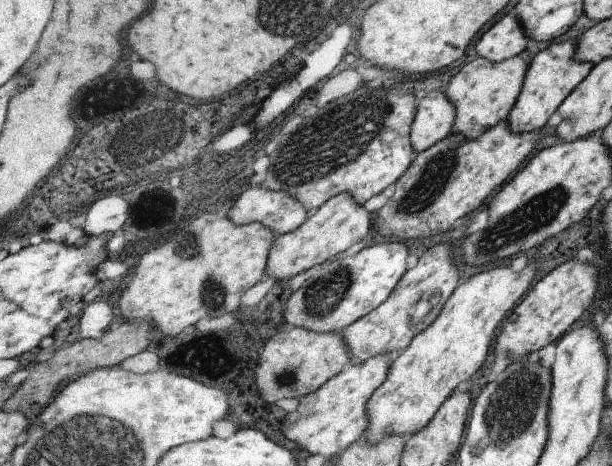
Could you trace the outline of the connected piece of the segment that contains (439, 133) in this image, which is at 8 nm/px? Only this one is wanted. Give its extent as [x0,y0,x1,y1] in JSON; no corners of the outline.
[412,88,457,154]

